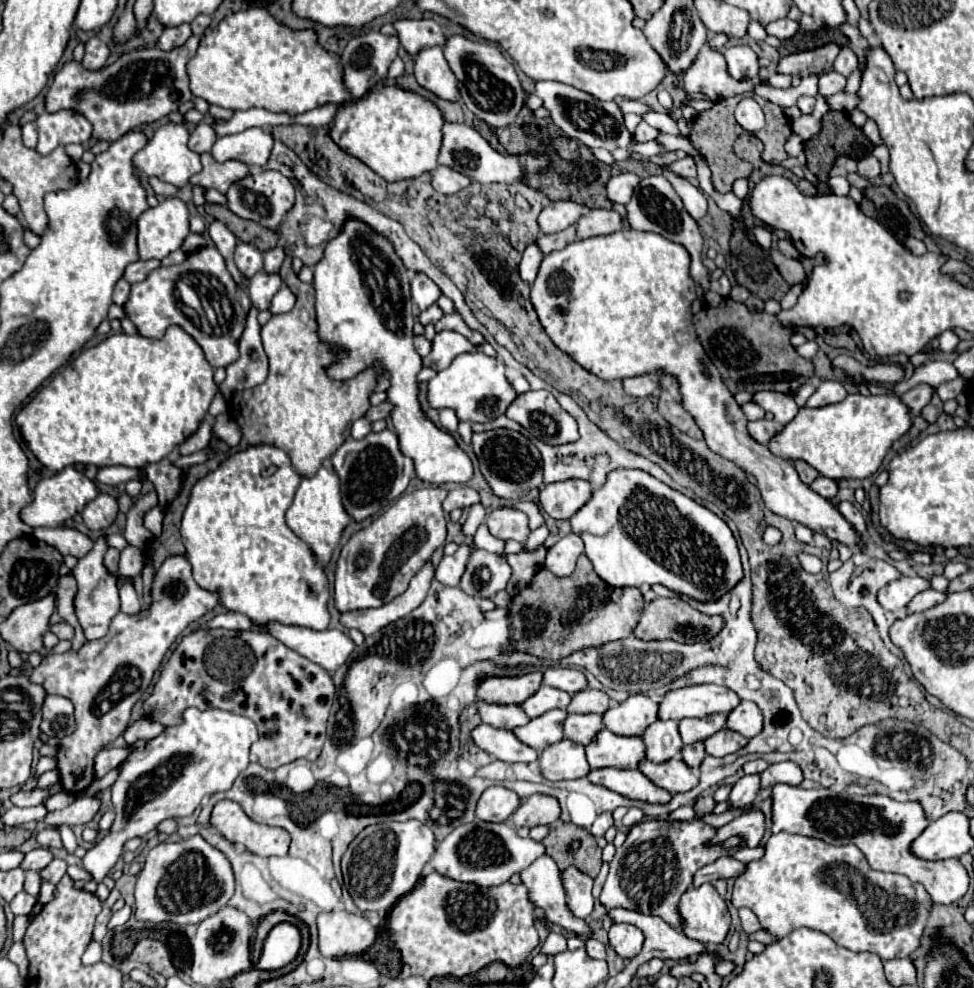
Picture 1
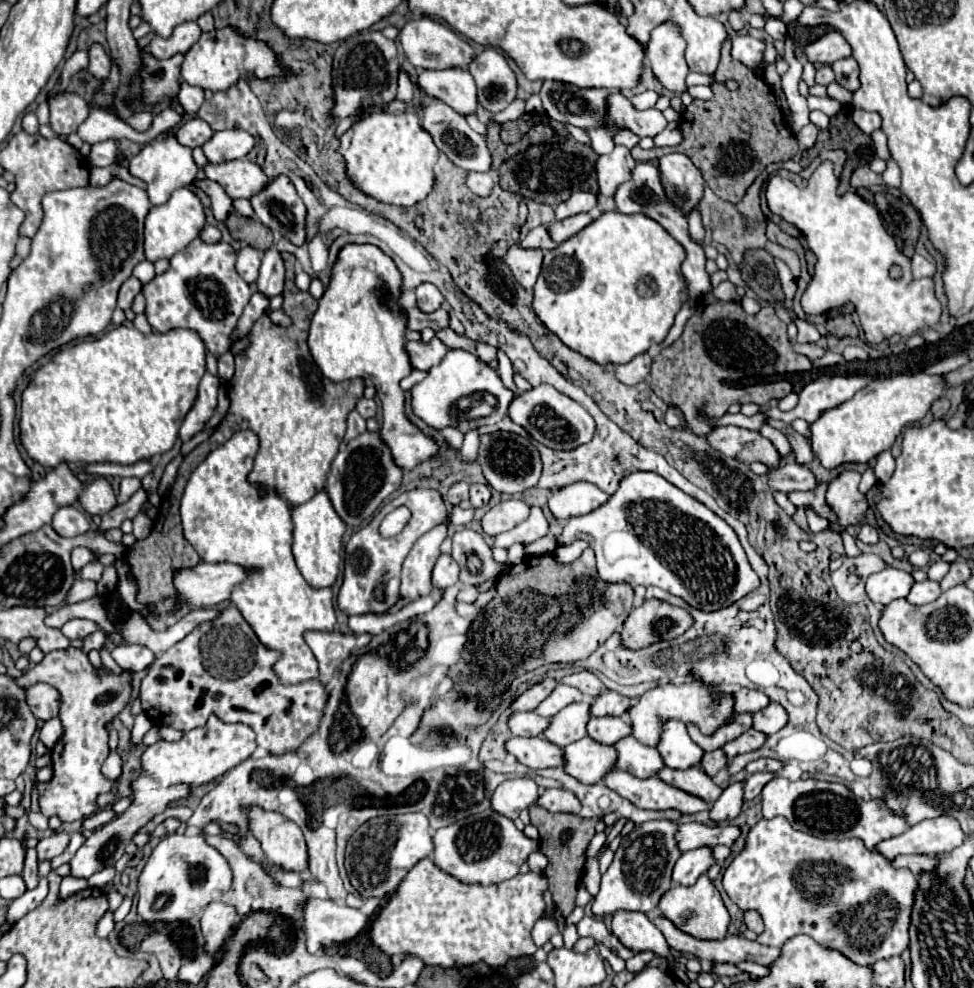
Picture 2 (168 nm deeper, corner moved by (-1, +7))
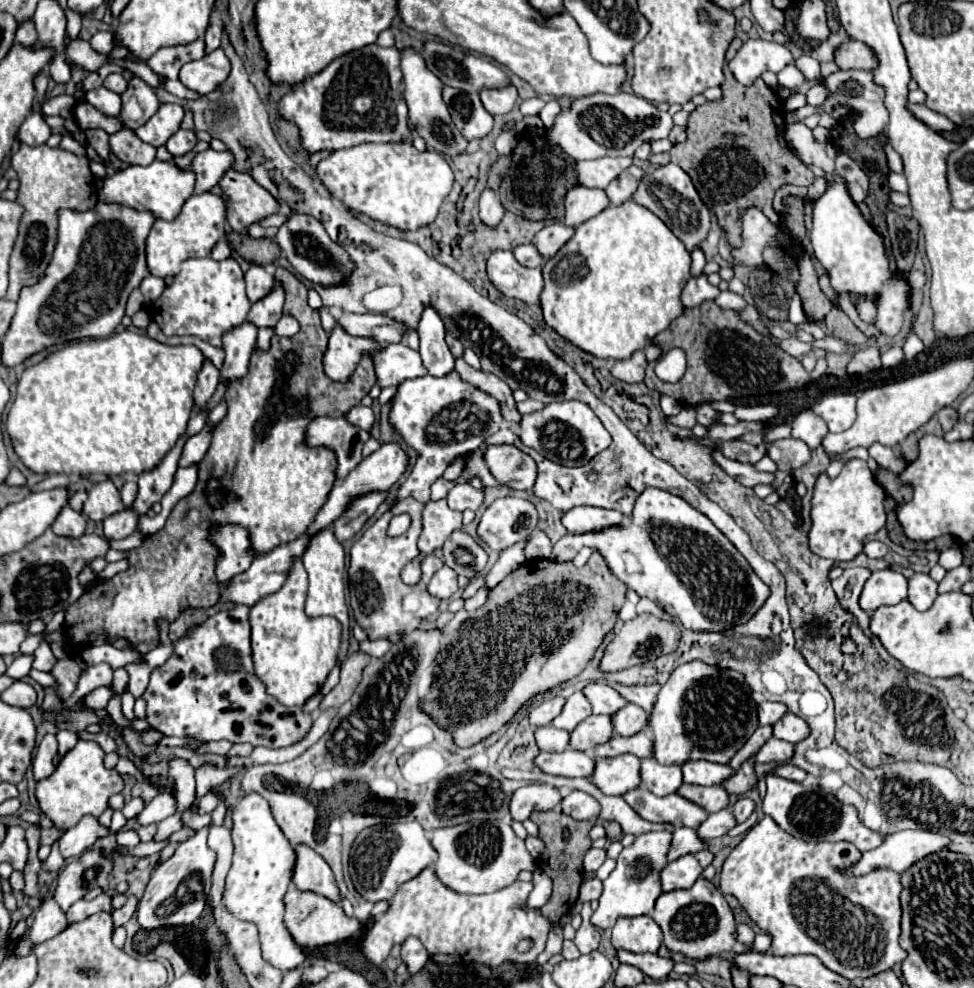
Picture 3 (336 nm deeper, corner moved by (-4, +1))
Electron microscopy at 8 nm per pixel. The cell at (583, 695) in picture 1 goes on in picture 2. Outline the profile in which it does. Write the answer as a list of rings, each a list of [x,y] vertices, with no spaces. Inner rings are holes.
[[[603,691],[595,701],[593,701],[593,715],[597,717],[619,717],[627,713],[631,707],[631,699],[623,697],[615,691]]]

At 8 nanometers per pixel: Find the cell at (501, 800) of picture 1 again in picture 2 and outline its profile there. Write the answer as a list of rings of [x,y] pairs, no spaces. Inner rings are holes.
[[[521,777],[501,783],[493,793],[491,807],[509,819],[517,819],[519,813],[529,805],[533,805],[537,799],[539,785],[531,777]]]

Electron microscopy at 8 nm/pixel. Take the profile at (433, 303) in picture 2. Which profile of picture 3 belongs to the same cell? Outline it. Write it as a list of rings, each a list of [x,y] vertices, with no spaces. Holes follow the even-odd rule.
[[[432,305],[424,309],[420,323],[418,323],[418,335],[420,335],[420,355],[424,361],[424,367],[430,375],[442,377],[454,369],[454,355],[450,353],[446,341],[444,341],[444,321]]]

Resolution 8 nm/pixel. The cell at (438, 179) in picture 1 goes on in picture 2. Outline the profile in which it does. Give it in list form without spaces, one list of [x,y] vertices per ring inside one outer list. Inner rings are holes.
[[[471,171],[469,177],[467,177],[467,187],[469,187],[475,195],[479,195],[479,197],[491,195],[493,185],[495,185],[495,183],[493,183],[493,179],[491,179],[489,173],[475,173],[475,171]]]

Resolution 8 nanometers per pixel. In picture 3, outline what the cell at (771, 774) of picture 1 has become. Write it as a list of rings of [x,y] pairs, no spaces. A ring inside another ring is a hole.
[[[740,797],[740,799],[732,805],[732,811],[734,811],[734,817],[736,817],[738,823],[746,821],[746,819],[750,817],[752,809],[754,809],[754,801],[752,801],[750,797]]]

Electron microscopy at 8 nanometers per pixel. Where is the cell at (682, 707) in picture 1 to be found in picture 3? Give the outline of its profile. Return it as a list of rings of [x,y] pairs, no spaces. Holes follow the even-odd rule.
[[[764,701],[764,703],[758,705],[758,721],[760,721],[760,725],[772,725],[772,723],[778,721],[786,711],[788,711],[788,707],[786,707],[784,703]]]

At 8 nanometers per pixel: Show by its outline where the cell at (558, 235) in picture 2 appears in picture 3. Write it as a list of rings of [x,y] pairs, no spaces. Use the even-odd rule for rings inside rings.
[[[550,223],[534,237],[534,245],[544,259],[550,259],[574,233],[574,227],[564,223]]]

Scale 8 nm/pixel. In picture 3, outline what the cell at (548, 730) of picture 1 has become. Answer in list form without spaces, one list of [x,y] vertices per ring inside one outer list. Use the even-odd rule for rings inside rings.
[[[590,715],[570,733],[570,747],[578,751],[590,751],[594,745],[604,743],[612,737],[610,717]]]

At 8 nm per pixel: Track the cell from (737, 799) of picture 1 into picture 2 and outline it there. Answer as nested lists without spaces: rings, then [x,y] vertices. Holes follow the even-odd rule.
[[[733,783],[713,803],[709,811],[709,819],[715,823],[731,821],[741,813],[741,807],[743,807],[743,783]]]

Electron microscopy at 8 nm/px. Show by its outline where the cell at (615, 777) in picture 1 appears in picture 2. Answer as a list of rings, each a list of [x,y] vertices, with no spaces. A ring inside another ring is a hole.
[[[611,771],[603,783],[613,789],[615,793],[619,793],[621,797],[625,797],[627,801],[631,801],[635,807],[639,809],[677,809],[683,815],[693,815],[699,811],[705,811],[711,807],[711,803],[705,803],[703,799],[689,795],[665,781],[661,781],[659,777],[653,779],[637,779],[633,775],[629,775],[627,771]]]

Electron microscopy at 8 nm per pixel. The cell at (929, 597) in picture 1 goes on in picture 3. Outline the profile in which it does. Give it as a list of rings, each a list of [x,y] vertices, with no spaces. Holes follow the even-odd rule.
[[[916,573],[908,581],[908,601],[918,609],[918,611],[928,611],[936,597],[938,597],[938,583],[924,573]]]

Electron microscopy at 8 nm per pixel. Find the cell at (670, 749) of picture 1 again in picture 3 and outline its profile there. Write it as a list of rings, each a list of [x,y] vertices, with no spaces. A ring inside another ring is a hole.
[[[686,761],[682,767],[684,783],[694,785],[720,785],[726,777],[734,773],[728,765],[716,765],[712,761]]]

